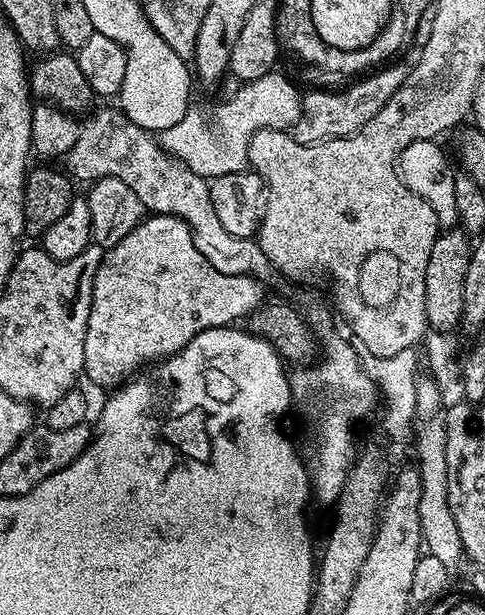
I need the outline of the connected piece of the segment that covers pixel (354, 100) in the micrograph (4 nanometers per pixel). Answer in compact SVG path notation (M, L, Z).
M392 63L392 65L383 66L382 70L364 78L361 80L355 80L345 87L339 89L312 89L309 90L302 98L301 117L297 120L294 126L291 126L290 134L296 139L298 143L304 143L305 145L315 145L316 142L322 142L330 140L331 138L350 137L355 134L364 124L368 123L369 119L372 119L381 107L384 107L387 101L389 101L399 90L399 87L405 83L409 68L402 65L394 65L398 63Z

